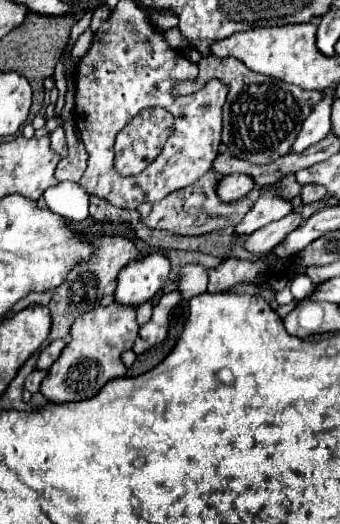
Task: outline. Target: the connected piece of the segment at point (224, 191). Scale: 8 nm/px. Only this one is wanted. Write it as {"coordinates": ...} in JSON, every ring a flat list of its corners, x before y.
{"coordinates":[[226,175,220,179,216,193,222,201,232,203,246,197,252,191,252,187,254,187,254,181,248,175]]}

